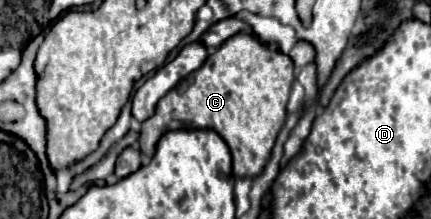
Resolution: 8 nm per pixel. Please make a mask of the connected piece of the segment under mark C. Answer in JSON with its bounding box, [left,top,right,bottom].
[138,32,294,178]

